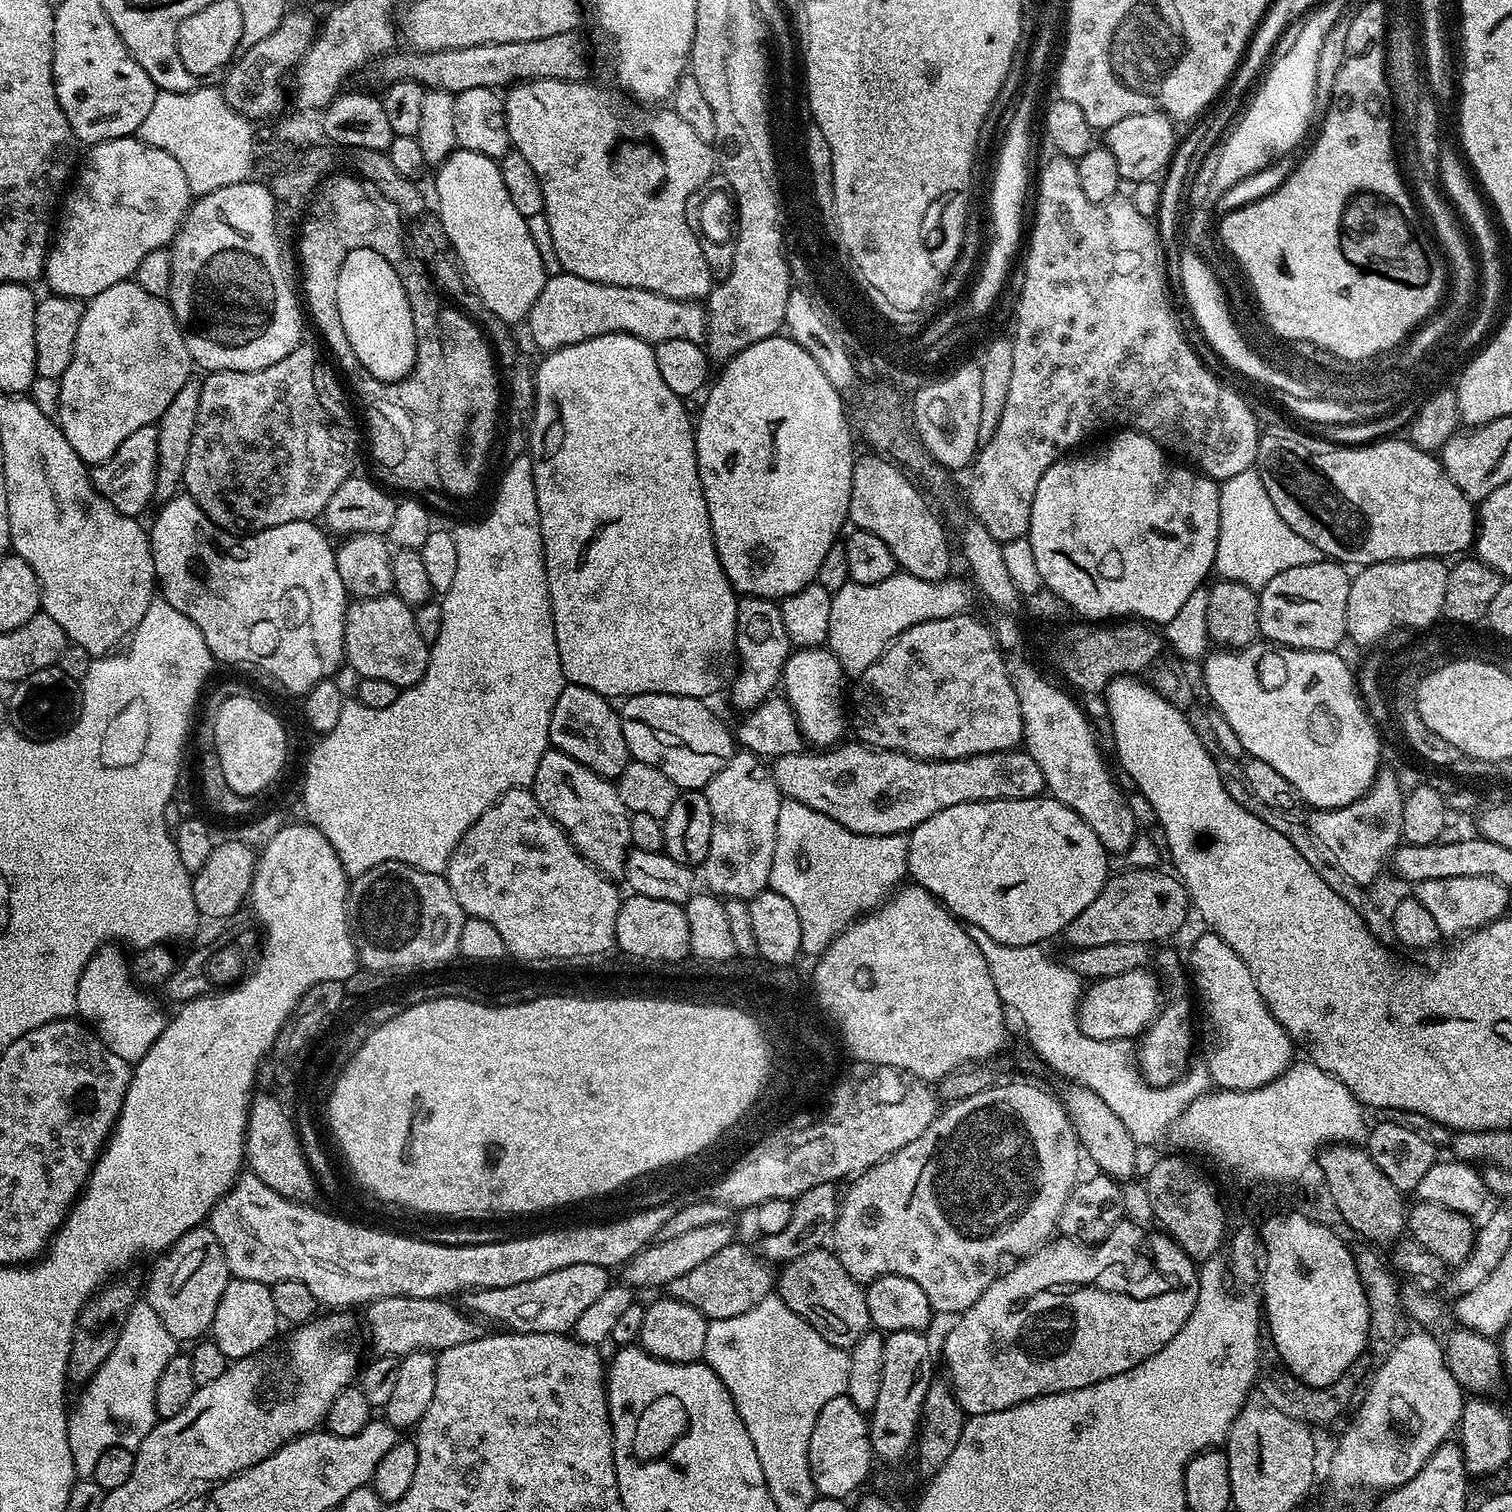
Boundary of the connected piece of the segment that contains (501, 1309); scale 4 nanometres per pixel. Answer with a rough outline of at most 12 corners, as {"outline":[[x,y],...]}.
{"outline":[[562,1266],[467,1293],[467,1311],[514,1332],[567,1333],[609,1269]]}

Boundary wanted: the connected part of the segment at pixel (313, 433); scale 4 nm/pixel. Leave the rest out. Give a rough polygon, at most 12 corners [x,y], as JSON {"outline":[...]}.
{"outline":[[301,342],[203,377],[182,488],[251,534],[349,476]]}

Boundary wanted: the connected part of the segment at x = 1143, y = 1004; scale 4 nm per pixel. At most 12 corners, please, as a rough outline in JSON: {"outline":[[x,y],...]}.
{"outline":[[1144,968],[1089,983],[1076,1021],[1095,1040],[1139,1037],[1162,1007]]}

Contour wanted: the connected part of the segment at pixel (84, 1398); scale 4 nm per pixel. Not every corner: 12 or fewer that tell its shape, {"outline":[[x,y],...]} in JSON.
{"outline":[[138,1302],[68,1417],[77,1477],[140,1447],[178,1342]]}

